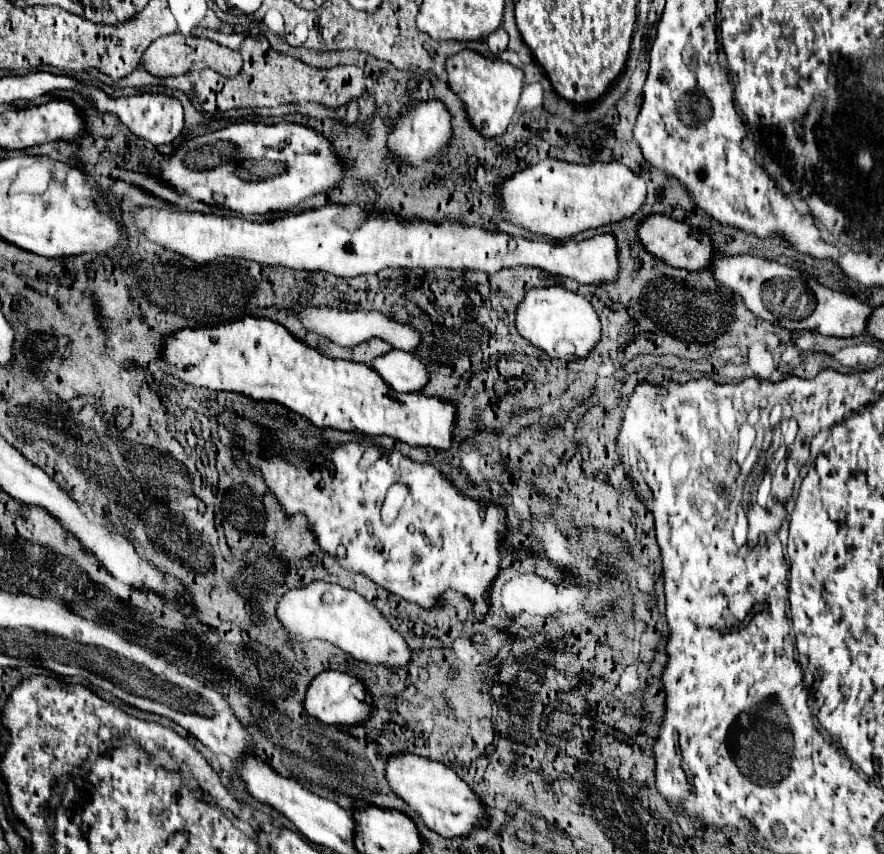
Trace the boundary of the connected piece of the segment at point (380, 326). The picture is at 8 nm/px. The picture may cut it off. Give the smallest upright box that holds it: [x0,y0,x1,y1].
[296,307,420,351]

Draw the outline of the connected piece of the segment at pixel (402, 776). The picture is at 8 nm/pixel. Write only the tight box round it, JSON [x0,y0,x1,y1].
[386,755,488,837]

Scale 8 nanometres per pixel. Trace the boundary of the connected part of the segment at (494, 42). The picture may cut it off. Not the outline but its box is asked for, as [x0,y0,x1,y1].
[488,27,508,55]

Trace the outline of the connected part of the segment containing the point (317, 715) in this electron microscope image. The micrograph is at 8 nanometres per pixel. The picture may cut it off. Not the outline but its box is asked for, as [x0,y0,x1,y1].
[302,669,370,725]

